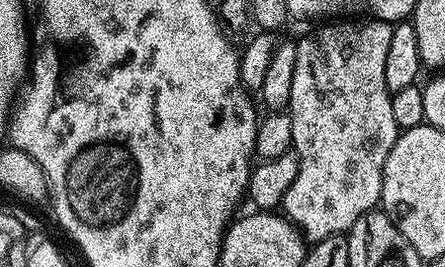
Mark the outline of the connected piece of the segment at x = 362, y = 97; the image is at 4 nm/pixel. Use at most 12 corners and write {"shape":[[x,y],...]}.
{"shape":[[394,26],[298,38],[287,112],[311,243],[380,204]]}

